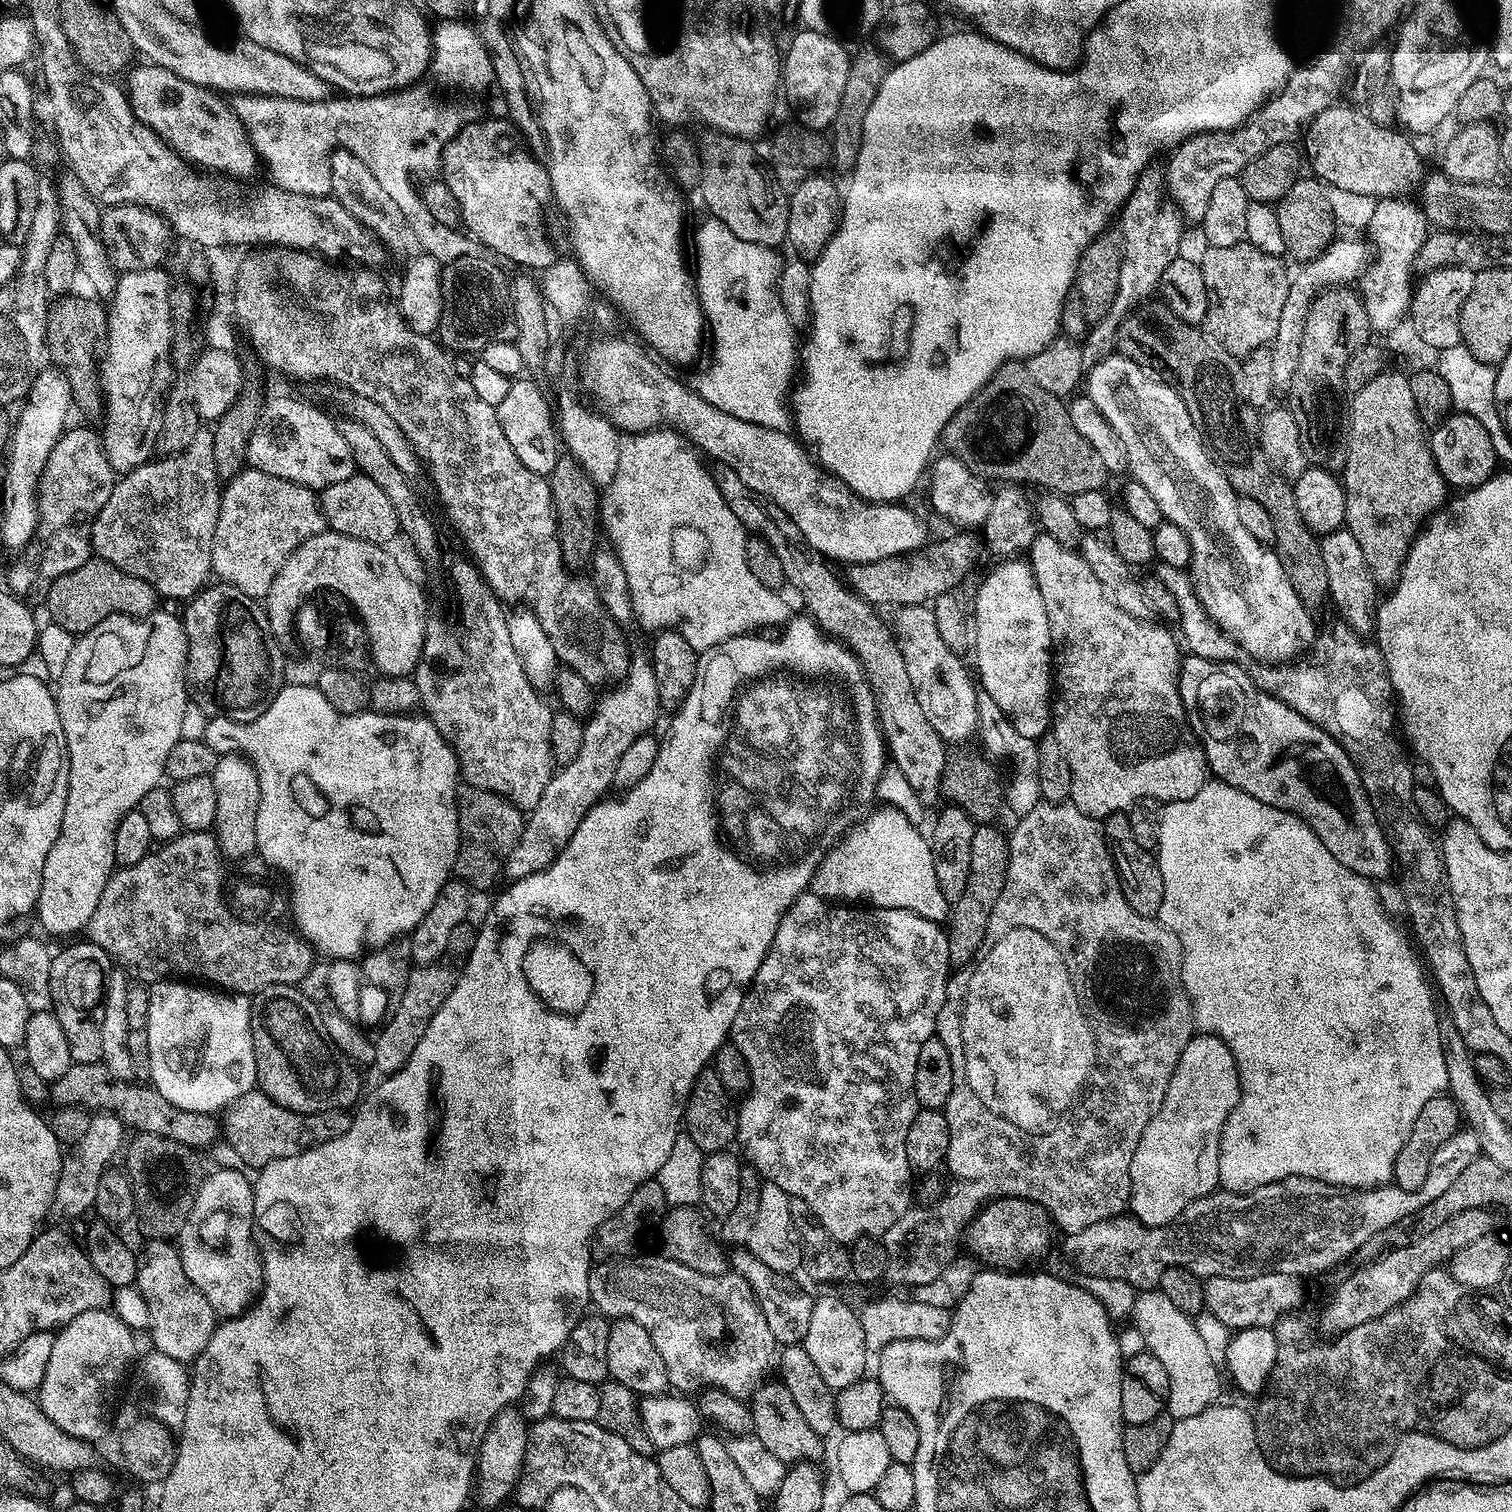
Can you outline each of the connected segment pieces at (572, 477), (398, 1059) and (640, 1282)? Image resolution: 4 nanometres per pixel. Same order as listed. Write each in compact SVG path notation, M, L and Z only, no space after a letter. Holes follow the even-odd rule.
M561 454L551 476L547 477L547 482L552 491L552 507L556 510L556 536L560 540L564 563L574 570L583 569L580 567L583 564L585 567L591 561L598 548L598 545L596 545L596 532L598 536L601 493L598 491L596 483L592 481L592 475L571 454Z
M437 962L411 969L404 990L396 1000L397 1004L395 1001L390 1015L383 1021L382 1027L379 1029L380 1037L378 1035L375 1037L375 1071L380 1071L380 1074L391 1074L402 1070L402 1066L406 1066L406 1062L410 1058L410 1054L414 1054L414 1046L418 1046L430 1018L434 1018L436 1011L444 1005L450 990L456 984L457 973L451 972L446 965L447 963Z
M663 1254L640 1255L608 1258L605 1264L597 1263L593 1267L588 1275L588 1299L594 1308L596 1304L595 1311L608 1318L638 1322L638 1326L650 1334L654 1346L658 1346L658 1354L662 1354L662 1362L666 1362L669 1385L677 1393L696 1394L705 1388L717 1388L742 1401L753 1397L765 1383L764 1375L768 1367L771 1364L773 1367L778 1343L770 1332L748 1282L733 1270L723 1272L720 1276L698 1274L698 1270L690 1270L690 1266L682 1266ZM736 1316L748 1324L748 1332L752 1332L752 1324L756 1324L756 1336L736 1336Z

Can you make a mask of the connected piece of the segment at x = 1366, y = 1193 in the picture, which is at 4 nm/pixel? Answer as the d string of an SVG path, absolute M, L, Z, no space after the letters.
M1461 1130L1434 1154L1430 1174L1416 1192L1395 1186L1340 1188L1305 1176L1291 1176L1253 1192L1211 1192L1190 1202L1184 1213L1165 1228L1146 1226L1131 1214L1115 1216L1094 1222L1090 1234L1073 1239L1076 1264L1081 1273L1121 1279L1135 1290L1155 1289L1165 1268L1190 1268L1201 1278L1250 1278L1262 1274L1309 1278L1338 1267L1343 1260L1351 1261L1358 1246L1374 1238L1374 1234L1382 1234L1402 1218L1415 1216L1422 1206L1442 1195L1481 1154L1476 1133Z

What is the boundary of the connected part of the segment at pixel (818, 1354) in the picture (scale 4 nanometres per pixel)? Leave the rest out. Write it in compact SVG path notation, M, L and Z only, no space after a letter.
M817 1295L812 1301L810 1326L803 1341L806 1354L814 1362L818 1374L822 1374L826 1386L839 1390L865 1379L870 1353L862 1332L860 1313L836 1296Z

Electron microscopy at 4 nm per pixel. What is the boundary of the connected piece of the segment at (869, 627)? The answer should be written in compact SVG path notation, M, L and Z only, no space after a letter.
M717 467L712 472L712 478L718 486L722 498L726 498L726 506L730 506L730 510L734 510L734 518L738 518L738 522L742 522L744 529L753 537L770 542L770 550L774 550L774 554L778 554L779 560L782 561L785 581L789 585L793 584L800 591L801 598L808 603L807 615L815 620L829 637L839 640L859 660L864 677L867 678L868 685L876 695L876 719L880 722L880 731L893 763L902 770L925 806L931 806L935 800L939 801L941 799L940 779L943 768L947 766L950 759L949 753L944 753L946 741L938 734L938 730L934 730L934 726L930 726L930 722L926 722L926 714L922 711L921 704L918 703L914 682L910 682L910 673L906 671L904 655L889 621L887 624L876 613L879 611L871 603L853 591L844 580L840 581L840 576L832 569L835 567L830 563L828 557L822 555L818 550L814 550L806 542L806 538L802 538L802 530L798 530L798 526L794 526L794 522L790 522L788 515L778 506L774 506L774 502L765 500L763 496L750 490L750 486L746 486L746 482L742 482L742 478L738 478L738 474L734 474L734 470L729 468Z

